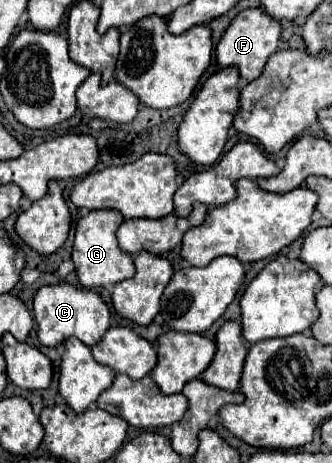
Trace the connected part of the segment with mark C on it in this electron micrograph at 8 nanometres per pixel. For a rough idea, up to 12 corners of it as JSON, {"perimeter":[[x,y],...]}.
{"perimeter":[[69,283],[33,299],[37,339],[55,347],[77,337],[93,347],[109,329],[109,307]]}

